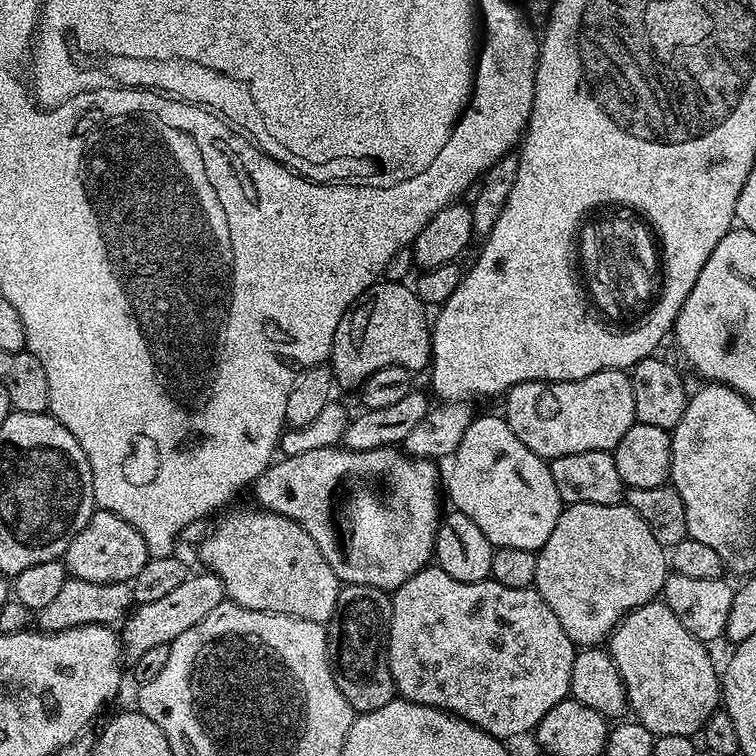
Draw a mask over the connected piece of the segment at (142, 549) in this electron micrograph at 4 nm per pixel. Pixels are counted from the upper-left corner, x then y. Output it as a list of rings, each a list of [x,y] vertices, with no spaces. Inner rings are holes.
[[[93,511],[86,526],[70,542],[62,557],[71,579],[99,584],[126,584],[132,581],[149,560],[146,538],[118,514]]]

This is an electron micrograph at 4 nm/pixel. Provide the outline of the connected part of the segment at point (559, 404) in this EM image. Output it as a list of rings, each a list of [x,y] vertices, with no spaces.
[[[615,368],[577,380],[531,380],[515,384],[506,393],[508,405],[502,409],[510,430],[522,438],[536,456],[551,462],[566,454],[590,450],[612,452],[622,434],[637,423],[634,386],[627,371]]]

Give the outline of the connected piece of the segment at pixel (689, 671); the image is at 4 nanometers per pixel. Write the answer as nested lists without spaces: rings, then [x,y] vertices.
[[[657,598],[651,600],[646,606],[642,606],[638,610],[634,610],[624,618],[624,621],[618,625],[608,637],[606,641],[606,651],[612,655],[614,666],[618,670],[618,674],[624,683],[624,689],[628,695],[628,708],[631,715],[640,721],[642,726],[646,726],[646,730],[650,730],[653,736],[665,736],[666,734],[678,734],[679,736],[695,737],[697,734],[703,733],[706,722],[722,704],[722,676],[718,671],[718,664],[712,661],[712,656],[707,652],[705,641],[694,638],[694,634],[690,634],[690,630],[686,630],[686,626],[682,626],[682,622],[678,622],[678,618],[674,618],[674,610],[670,610],[670,606],[664,603],[663,599]]]

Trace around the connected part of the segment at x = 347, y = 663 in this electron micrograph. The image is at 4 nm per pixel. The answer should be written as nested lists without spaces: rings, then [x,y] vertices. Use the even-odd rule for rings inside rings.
[[[344,584],[338,594],[338,602],[328,629],[328,660],[332,664],[334,682],[338,690],[350,702],[353,713],[373,712],[389,704],[397,695],[396,683],[392,681],[388,665],[388,631],[392,617],[392,598],[383,588],[365,584]]]

